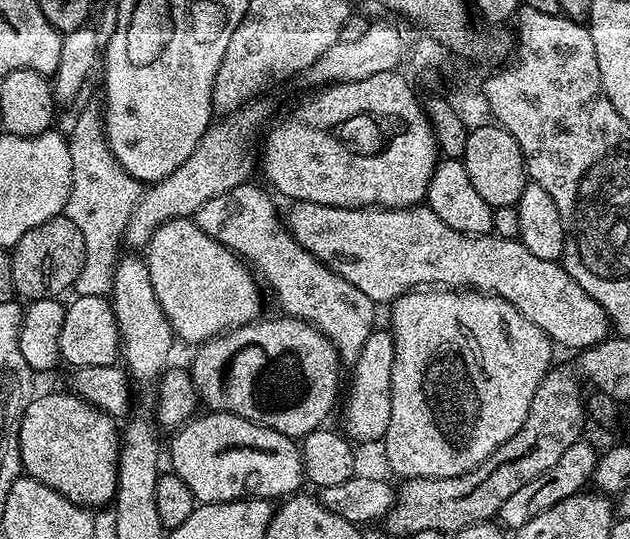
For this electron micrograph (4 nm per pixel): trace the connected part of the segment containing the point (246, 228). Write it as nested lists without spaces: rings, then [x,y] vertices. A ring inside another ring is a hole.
[[[252,185],[236,186],[214,200],[206,200],[194,215],[196,226],[202,228],[206,236],[236,253],[265,287],[272,286],[272,294],[287,317],[309,322],[336,345],[345,363],[355,363],[360,349],[377,325],[377,303],[372,302],[366,292],[358,292],[350,280],[342,280],[342,276],[306,252],[306,248],[294,240],[285,219],[276,215],[273,195],[267,189],[259,190]]]

